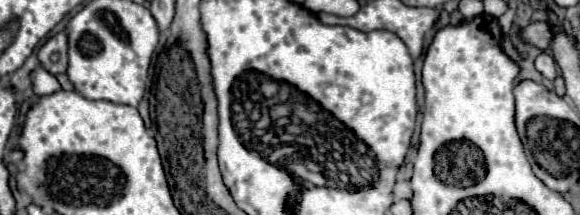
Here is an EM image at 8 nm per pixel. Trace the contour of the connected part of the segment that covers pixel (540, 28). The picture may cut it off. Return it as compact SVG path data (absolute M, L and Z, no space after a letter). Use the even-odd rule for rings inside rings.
M533 22L529 26L525 26L521 32L519 32L521 40L535 46L535 48L549 48L551 46L551 26L547 22Z

